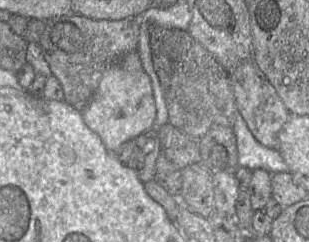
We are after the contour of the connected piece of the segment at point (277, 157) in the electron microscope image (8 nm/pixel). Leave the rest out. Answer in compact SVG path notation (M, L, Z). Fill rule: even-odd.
M240 113L236 116L233 131L237 141L239 166L249 168L252 171L263 169L270 174L289 171L280 152L259 143Z

